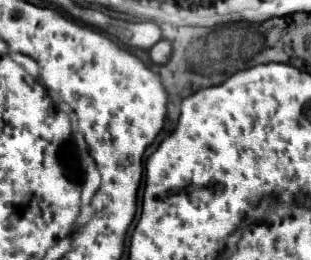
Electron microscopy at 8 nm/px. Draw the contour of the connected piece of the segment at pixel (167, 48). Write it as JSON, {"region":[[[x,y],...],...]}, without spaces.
{"region":[[[161,40],[157,42],[151,50],[149,50],[149,56],[155,64],[165,64],[171,56],[171,42],[169,40]]]}

